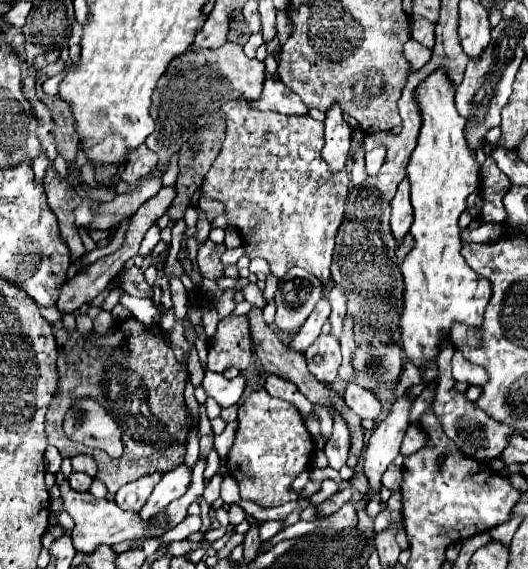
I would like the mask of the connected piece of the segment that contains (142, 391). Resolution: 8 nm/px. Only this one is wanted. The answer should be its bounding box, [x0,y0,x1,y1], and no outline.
[48,315,188,493]

